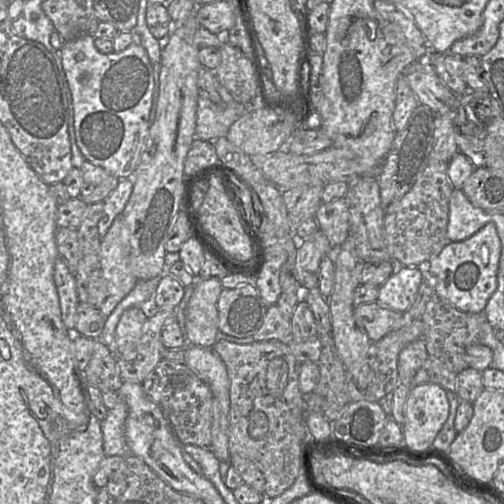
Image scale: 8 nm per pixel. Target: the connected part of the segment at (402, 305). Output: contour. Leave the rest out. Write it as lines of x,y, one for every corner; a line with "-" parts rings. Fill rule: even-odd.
397,266
395,273
379,287
376,302
396,312
408,310
423,282
423,271
422,266

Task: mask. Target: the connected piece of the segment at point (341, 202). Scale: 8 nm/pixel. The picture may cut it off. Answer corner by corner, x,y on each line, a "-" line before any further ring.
345,197
321,204
314,215
318,229
327,237
333,249
339,249
350,228
350,213

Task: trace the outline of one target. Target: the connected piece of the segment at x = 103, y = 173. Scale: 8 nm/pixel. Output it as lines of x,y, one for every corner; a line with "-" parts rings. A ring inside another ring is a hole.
72,145
72,163
83,175
83,185
77,198
87,205
105,199
119,184
120,179
102,167
89,163
74,145

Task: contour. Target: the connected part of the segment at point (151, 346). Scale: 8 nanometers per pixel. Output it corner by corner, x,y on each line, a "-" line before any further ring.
133,307
122,313
115,330
116,341
108,346
116,357
123,382
141,384
171,350
162,343
161,333
173,311
174,308
171,310
158,309
151,317
148,317
140,308

